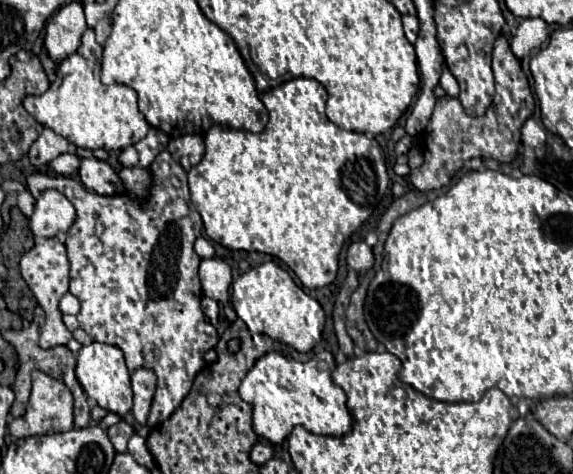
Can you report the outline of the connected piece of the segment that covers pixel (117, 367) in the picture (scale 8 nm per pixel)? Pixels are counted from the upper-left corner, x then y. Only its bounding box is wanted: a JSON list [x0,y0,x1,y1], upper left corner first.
[76,342,132,416]

